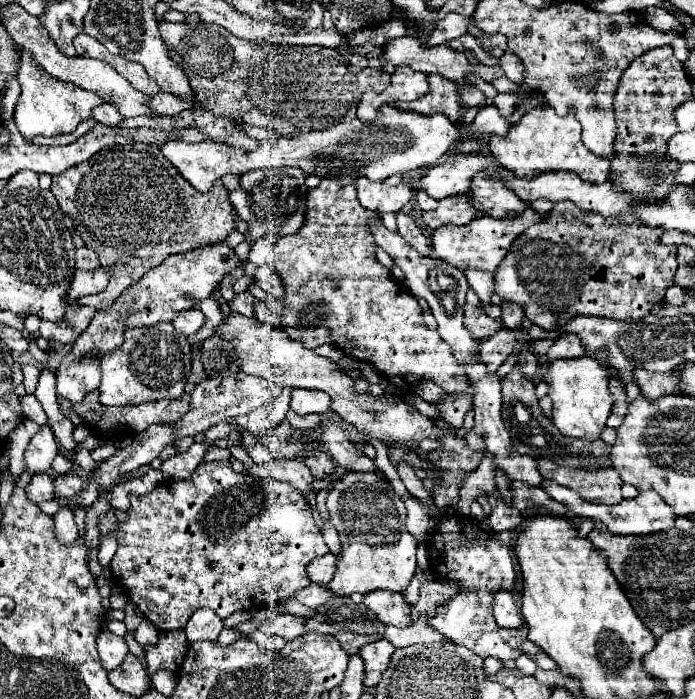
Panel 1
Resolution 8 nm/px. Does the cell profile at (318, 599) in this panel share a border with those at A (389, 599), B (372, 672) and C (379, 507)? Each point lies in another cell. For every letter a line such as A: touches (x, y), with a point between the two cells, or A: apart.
A: apart
B: apart
C: touches (331, 591)

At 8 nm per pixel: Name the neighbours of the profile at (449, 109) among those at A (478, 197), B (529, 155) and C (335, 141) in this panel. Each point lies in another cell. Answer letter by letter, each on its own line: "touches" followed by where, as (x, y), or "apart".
A: apart
B: apart
C: touches (427, 113)

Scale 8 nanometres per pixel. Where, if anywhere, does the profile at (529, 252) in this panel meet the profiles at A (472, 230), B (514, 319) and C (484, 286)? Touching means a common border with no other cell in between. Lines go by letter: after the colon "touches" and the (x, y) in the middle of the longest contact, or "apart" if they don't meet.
A: touches (514, 241)
B: touches (517, 303)
C: touches (493, 282)

